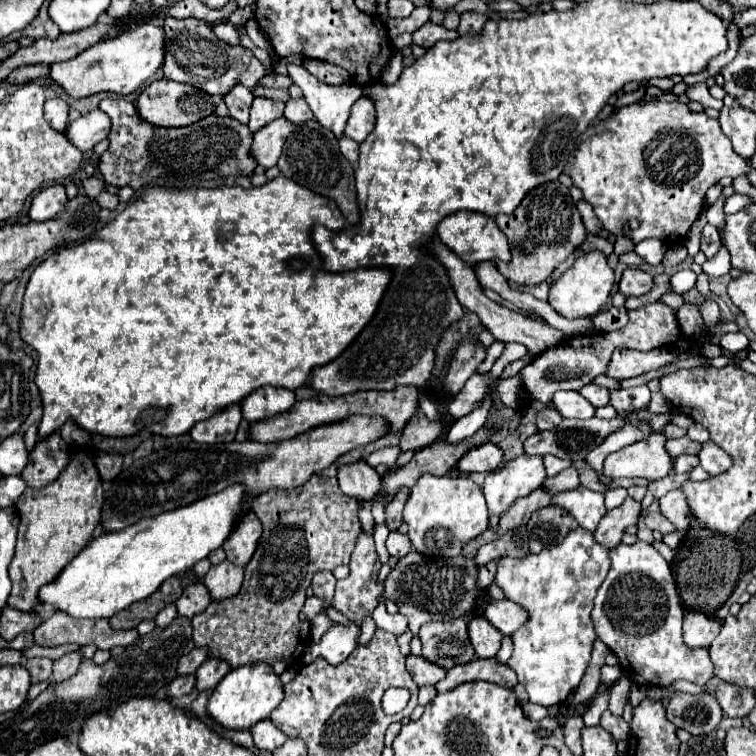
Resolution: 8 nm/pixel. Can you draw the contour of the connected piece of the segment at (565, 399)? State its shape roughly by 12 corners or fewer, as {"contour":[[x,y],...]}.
{"contour":[[555,392],[563,418],[593,418],[595,408],[579,392]]}

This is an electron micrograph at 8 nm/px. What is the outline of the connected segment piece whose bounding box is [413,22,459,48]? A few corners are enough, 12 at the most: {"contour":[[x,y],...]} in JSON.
{"contour":[[427,22],[413,32],[413,44],[431,48],[439,40],[455,40],[455,30]]}

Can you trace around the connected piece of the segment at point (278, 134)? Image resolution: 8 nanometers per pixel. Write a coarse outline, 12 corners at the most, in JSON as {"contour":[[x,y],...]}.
{"contour":[[277,118],[253,134],[251,158],[263,168],[277,164],[295,126]]}

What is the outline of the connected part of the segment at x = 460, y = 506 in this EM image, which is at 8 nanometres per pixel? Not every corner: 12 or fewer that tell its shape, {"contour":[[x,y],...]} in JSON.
{"contour":[[425,474],[403,510],[423,556],[459,556],[489,528],[469,476]]}

